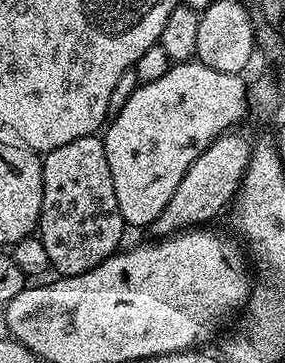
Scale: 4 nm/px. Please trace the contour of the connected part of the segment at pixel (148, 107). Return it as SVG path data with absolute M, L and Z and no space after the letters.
M199 61L173 63L164 76L140 83L119 113L111 116L102 135L106 165L110 165L110 177L114 177L118 209L129 228L147 228L152 224L162 209L166 209L174 189L178 189L178 181L182 181L186 169L194 165L198 153L207 149L218 136L231 132L235 123L243 121L244 114L250 111L250 87L242 80L240 75L210 69L210 65Z

